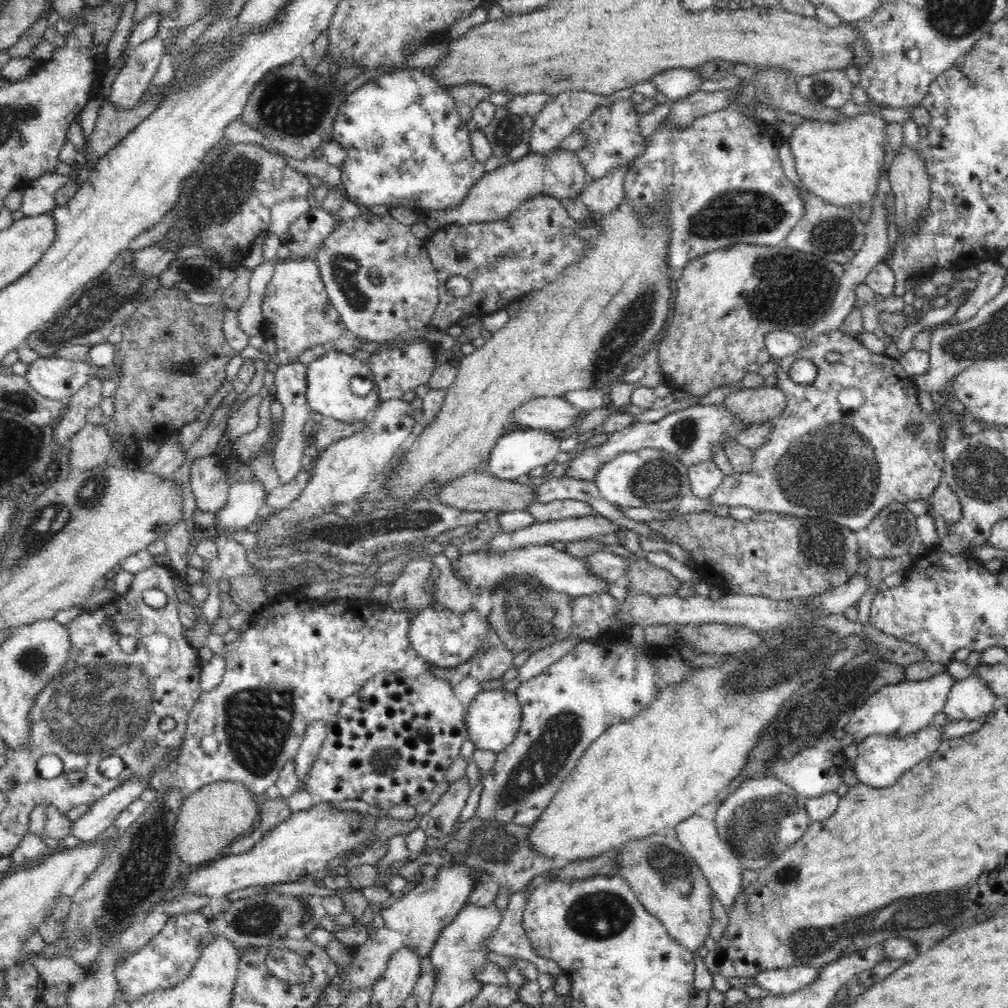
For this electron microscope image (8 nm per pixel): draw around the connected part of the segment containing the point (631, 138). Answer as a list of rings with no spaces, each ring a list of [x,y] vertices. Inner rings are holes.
[[[622,98],[622,100],[614,100],[609,105],[600,105],[583,123],[579,124],[577,132],[582,132],[588,141],[584,148],[576,150],[576,157],[587,179],[598,180],[608,175],[608,172],[630,166],[646,150],[646,138],[640,133],[642,115],[636,113],[636,102]]]

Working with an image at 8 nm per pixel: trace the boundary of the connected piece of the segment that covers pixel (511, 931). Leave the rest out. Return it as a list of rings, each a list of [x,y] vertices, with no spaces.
[[[525,888],[510,896],[507,910],[503,911],[498,928],[484,943],[490,952],[529,960],[538,967],[540,973],[557,977],[561,972],[559,966],[553,960],[538,956],[528,936],[524,936],[523,914],[528,896],[530,894],[527,894]]]

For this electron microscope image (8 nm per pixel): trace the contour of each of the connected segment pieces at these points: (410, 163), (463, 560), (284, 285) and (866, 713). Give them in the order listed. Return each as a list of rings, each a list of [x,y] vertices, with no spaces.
[[[406,68],[401,71],[385,73],[383,76],[368,81],[347,96],[347,100],[338,108],[334,120],[332,138],[337,140],[348,154],[348,159],[340,167],[344,194],[349,200],[359,203],[364,209],[368,209],[375,204],[380,204],[380,206],[410,208],[410,210],[417,213],[436,209],[447,209],[459,205],[466,198],[469,188],[477,180],[480,180],[485,173],[484,164],[478,162],[472,153],[472,145],[469,137],[471,130],[468,129],[466,123],[467,121],[464,121],[460,116],[456,103],[453,97],[447,92],[447,88],[444,85],[440,85],[440,83],[436,83],[432,79],[432,76],[423,70]]]
[[[549,545],[530,546],[518,550],[506,550],[503,554],[488,555],[485,550],[477,550],[471,554],[460,556],[457,574],[466,579],[469,587],[475,590],[479,586],[486,593],[491,592],[510,576],[532,576],[548,590],[569,594],[573,598],[584,598],[591,594],[607,592],[608,581],[594,575],[584,558],[567,554]]]
[[[288,257],[284,261],[276,262],[275,271],[266,287],[261,311],[263,314],[261,334],[274,340],[277,346],[276,362],[282,365],[298,362],[302,352],[318,345],[325,345],[327,348],[352,355],[356,350],[382,352],[384,349],[401,348],[414,342],[414,339],[385,345],[380,345],[378,342],[361,342],[360,337],[343,323],[336,307],[332,305],[321,279],[319,266],[313,257],[300,259]]]
[[[944,671],[919,681],[902,681],[886,685],[871,694],[851,716],[846,732],[852,734],[856,744],[868,735],[908,736],[929,726],[938,712],[944,710],[949,692],[957,680]]]

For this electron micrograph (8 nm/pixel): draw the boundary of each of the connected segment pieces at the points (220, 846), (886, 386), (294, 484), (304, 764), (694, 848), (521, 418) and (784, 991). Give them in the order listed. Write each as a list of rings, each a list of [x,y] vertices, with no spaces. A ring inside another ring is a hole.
[[[234,781],[202,786],[188,795],[174,827],[176,852],[184,865],[192,869],[216,861],[223,855],[224,848],[248,834],[260,811],[255,797],[246,786]]]
[[[838,329],[819,334],[800,352],[780,359],[774,373],[778,378],[776,386],[784,392],[787,405],[780,415],[771,419],[772,432],[768,434],[768,442],[751,449],[754,453],[752,468],[725,477],[709,497],[712,507],[728,506],[731,509],[744,506],[757,513],[818,516],[856,532],[865,530],[888,504],[897,501],[906,505],[914,500],[929,500],[943,478],[945,454],[941,442],[944,420],[938,412],[924,412],[920,408],[918,399],[922,395],[898,360],[870,352],[856,337],[849,337]],[[830,352],[838,352],[840,360],[828,362],[826,354]],[[800,358],[807,358],[818,367],[811,385],[800,385],[790,378],[790,366]],[[844,388],[862,390],[866,400],[852,406],[836,400]],[[914,422],[919,431],[912,433],[908,426]]]
[[[302,468],[298,477],[294,478],[292,482],[276,486],[274,491],[268,495],[266,506],[262,510],[262,517],[265,515],[276,515],[282,509],[289,508],[289,505],[304,492],[304,488],[309,483],[311,476],[312,470],[306,471]]]
[[[325,720],[310,722],[310,726],[306,728],[306,734],[303,736],[297,755],[293,759],[296,767],[296,776],[300,781],[297,788],[298,791],[304,790],[304,785],[309,780],[310,770],[314,766],[326,735],[327,726]]]
[[[699,815],[690,816],[675,826],[677,839],[682,843],[682,846],[688,854],[692,856],[697,865],[702,869],[713,894],[722,904],[726,912],[732,910],[736,896],[740,894],[742,888],[742,870],[738,857],[726,846],[722,837],[718,834],[715,821],[706,820]]]
[[[540,396],[516,408],[512,422],[532,429],[561,431],[576,422],[579,412],[562,396]]]
[[[792,966],[778,970],[766,970],[754,976],[754,982],[768,991],[768,995],[788,995],[816,982],[820,969],[811,966]]]

